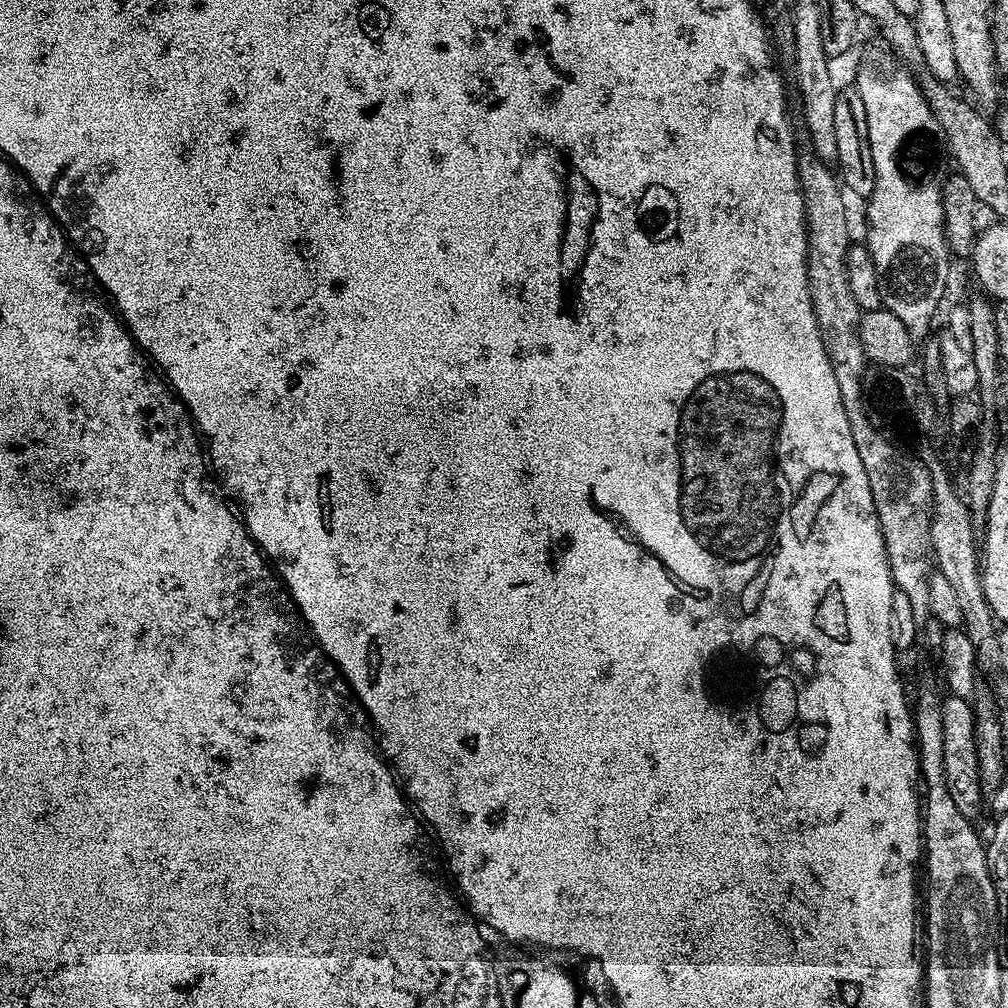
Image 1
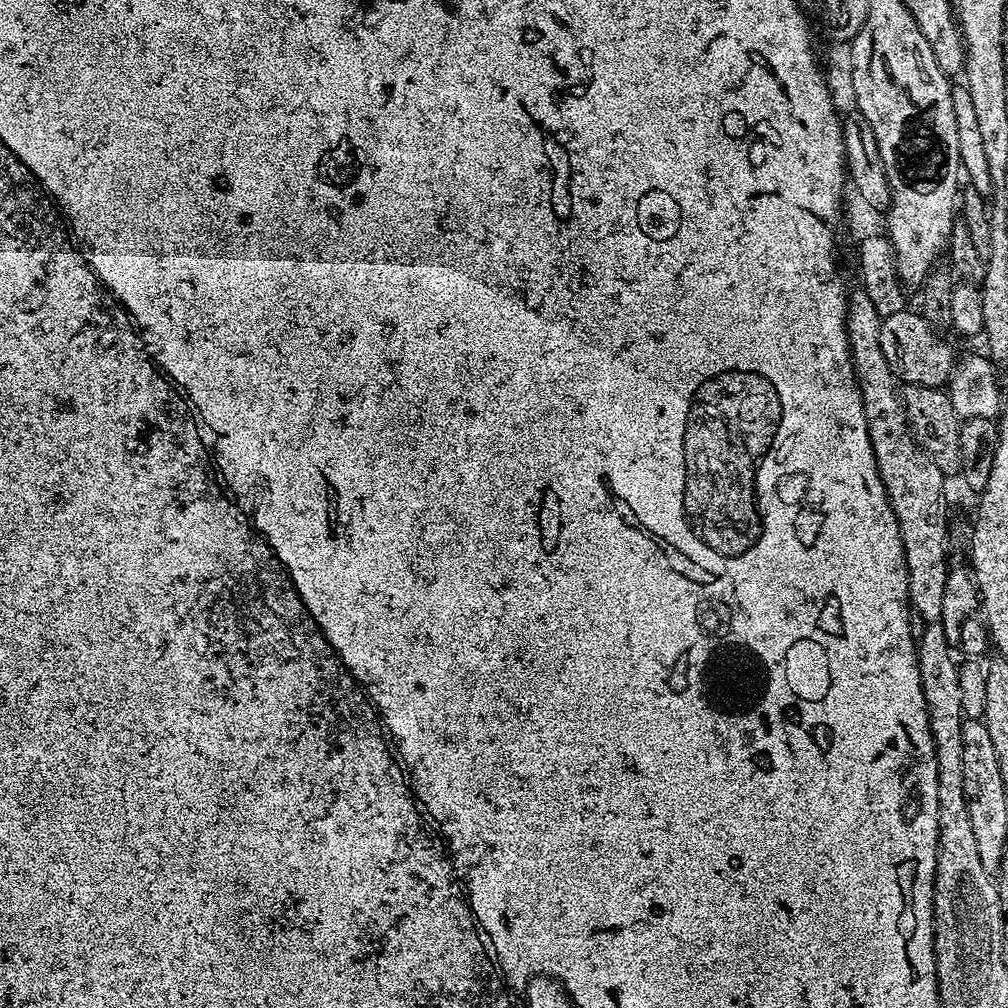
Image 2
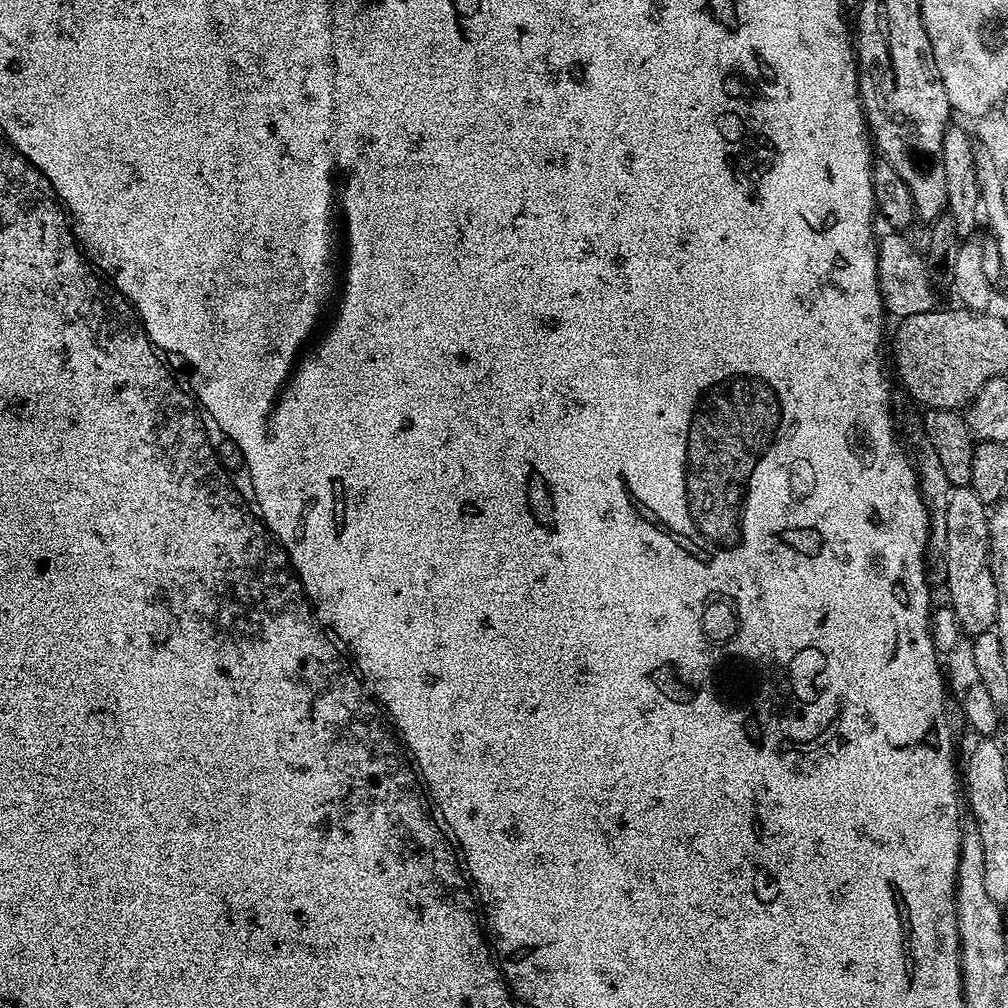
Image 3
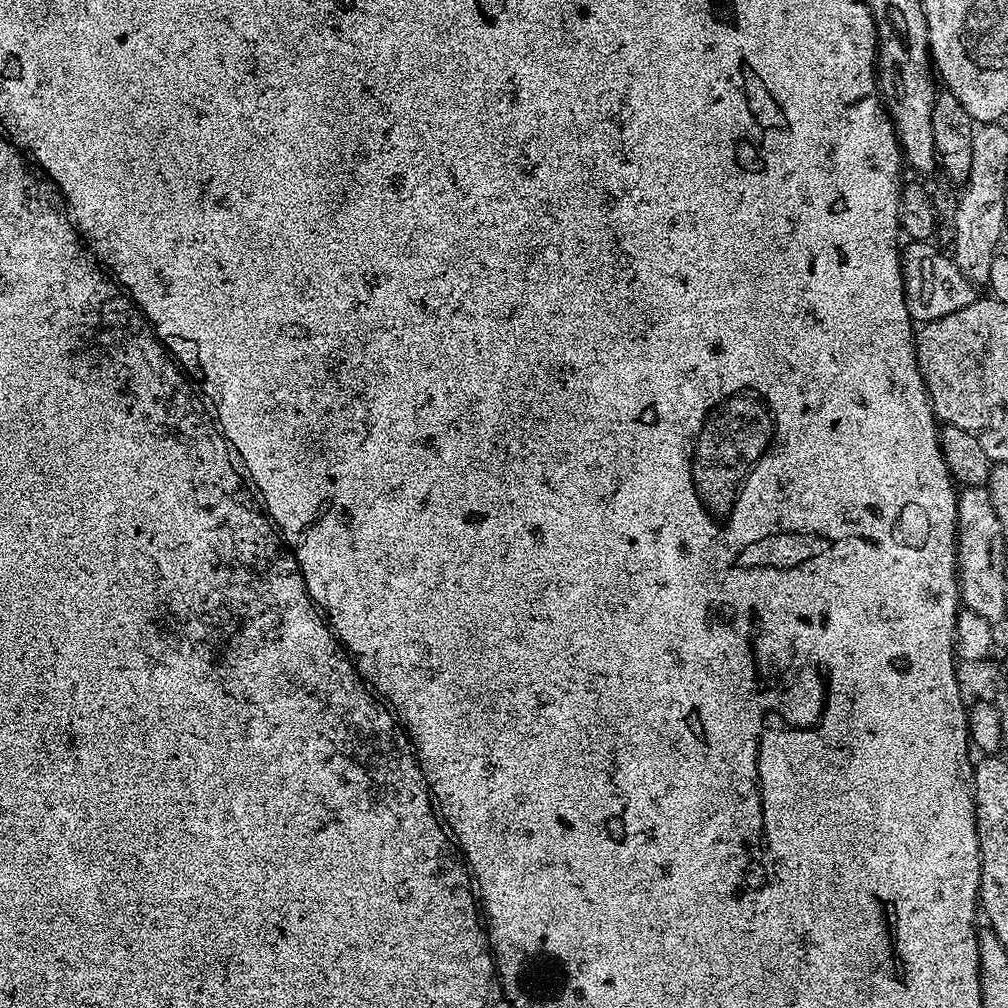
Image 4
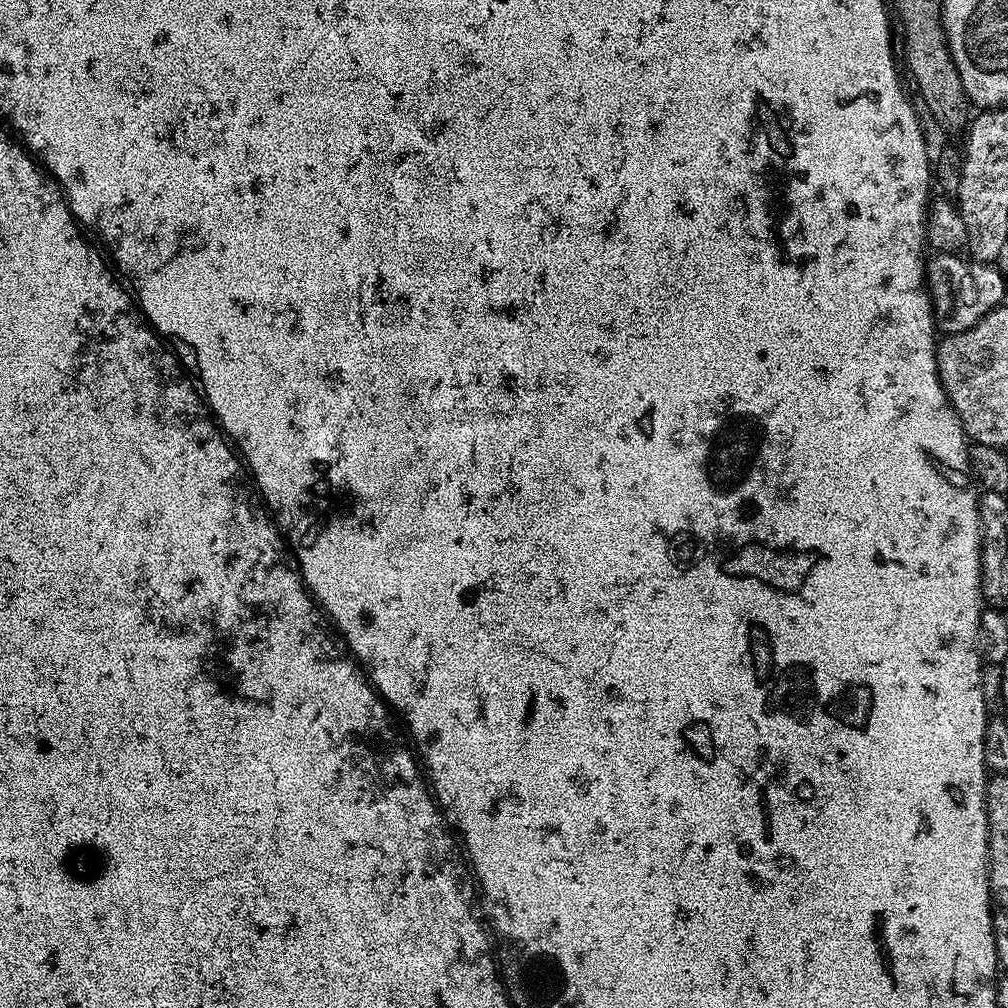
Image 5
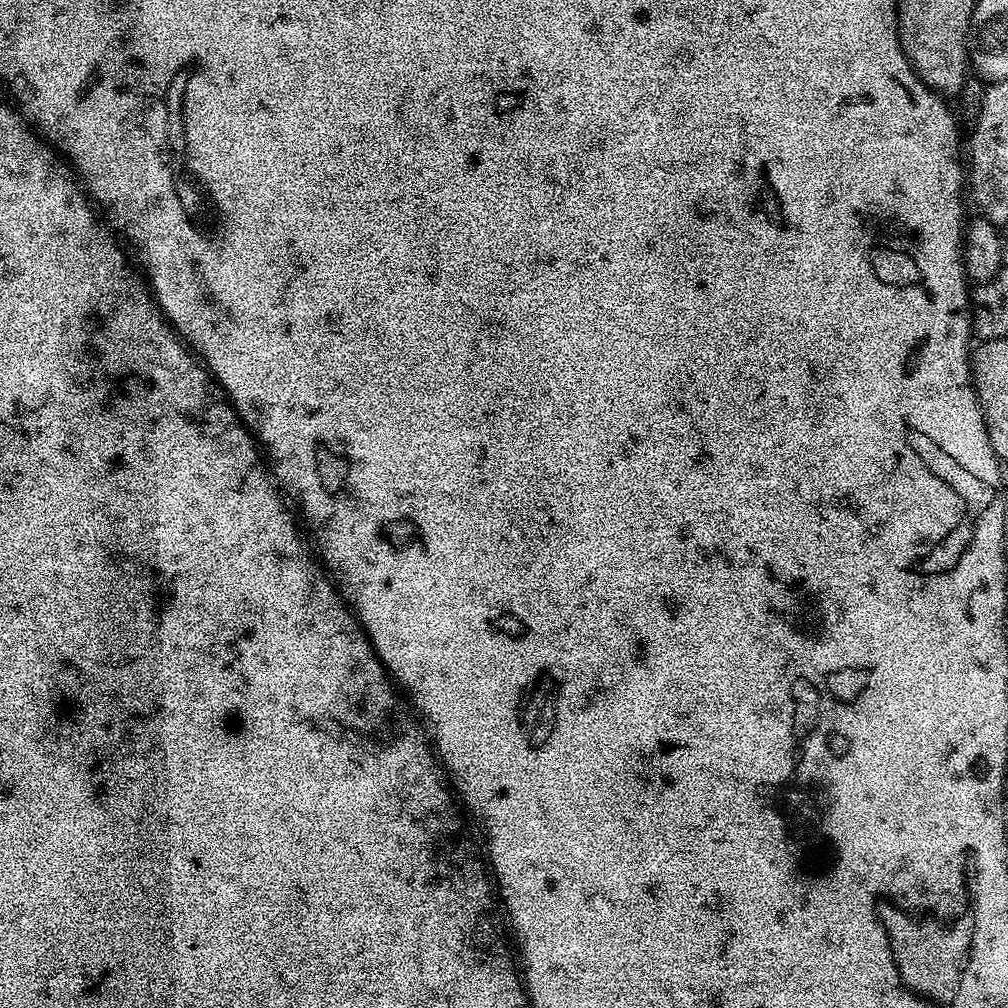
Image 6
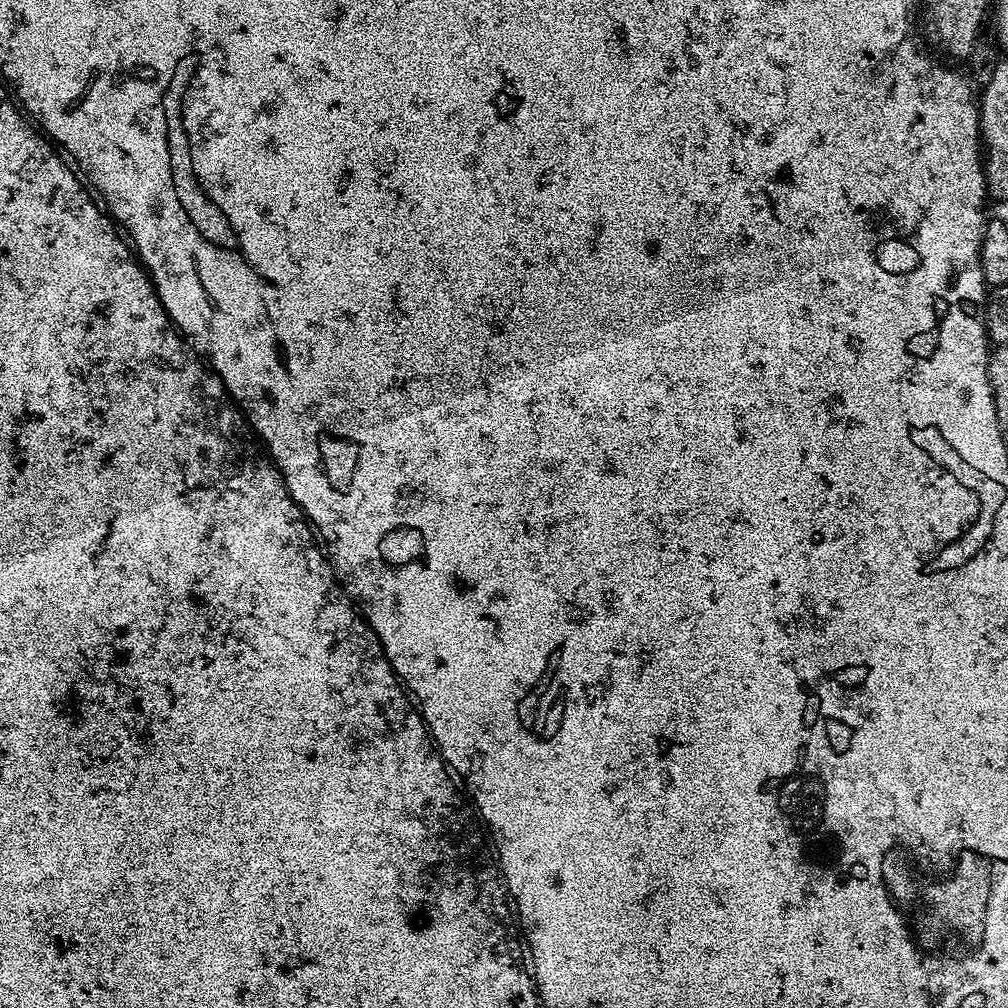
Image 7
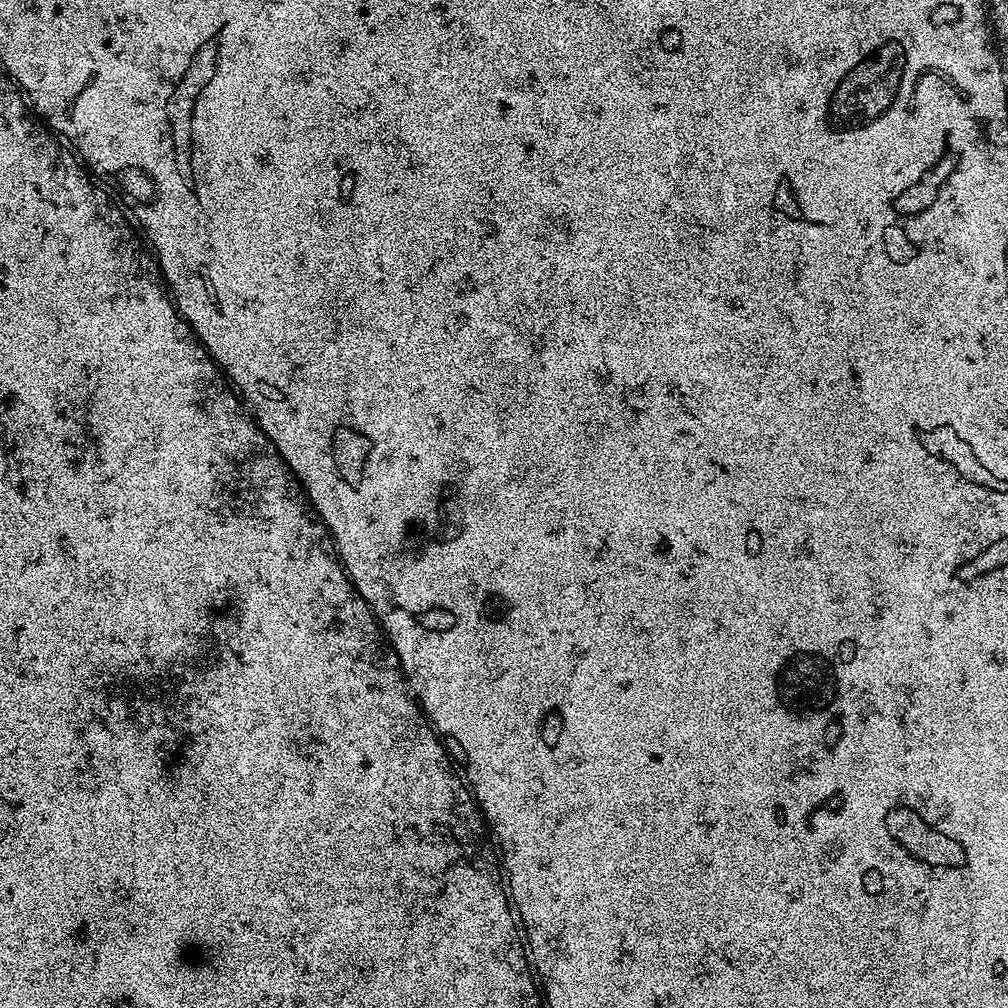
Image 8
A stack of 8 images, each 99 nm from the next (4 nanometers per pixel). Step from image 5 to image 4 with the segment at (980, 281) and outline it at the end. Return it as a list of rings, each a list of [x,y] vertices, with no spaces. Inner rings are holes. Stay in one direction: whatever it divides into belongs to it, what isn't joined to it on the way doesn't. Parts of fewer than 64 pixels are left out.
[[[913,240],[903,245],[900,254],[906,306],[917,325],[946,318],[946,314],[954,314],[978,298],[977,285],[967,280],[951,255],[943,256],[934,245],[927,240]]]

